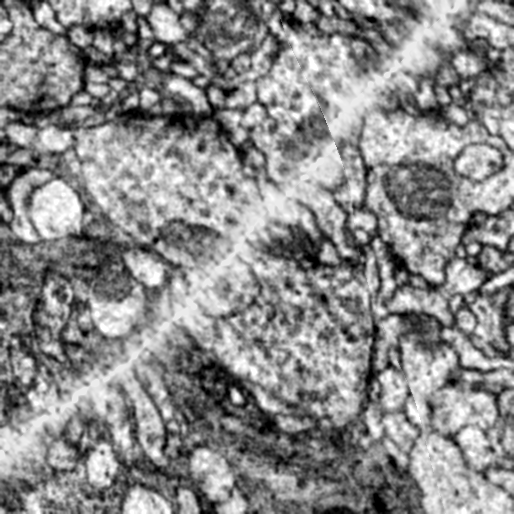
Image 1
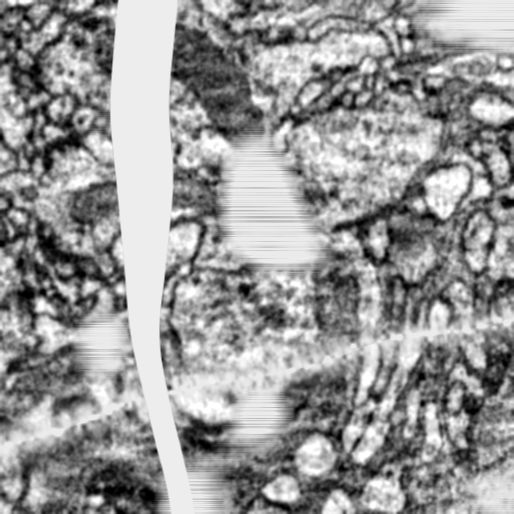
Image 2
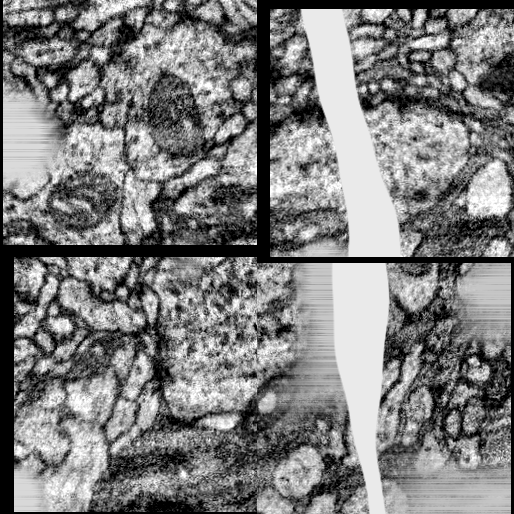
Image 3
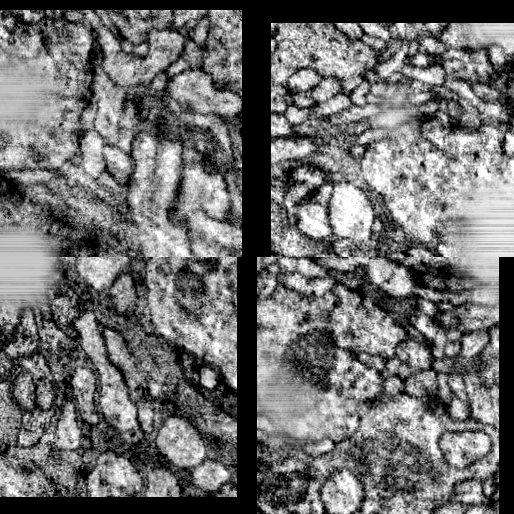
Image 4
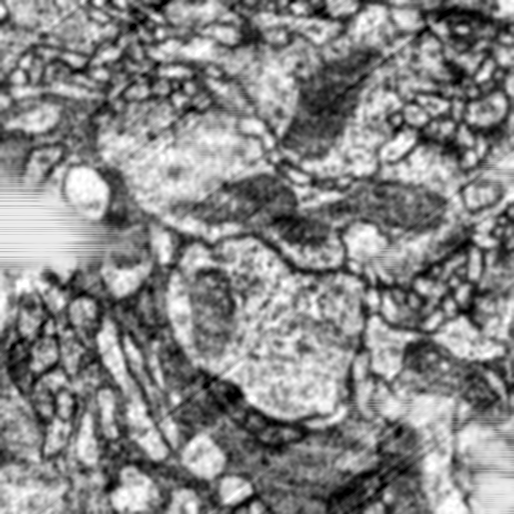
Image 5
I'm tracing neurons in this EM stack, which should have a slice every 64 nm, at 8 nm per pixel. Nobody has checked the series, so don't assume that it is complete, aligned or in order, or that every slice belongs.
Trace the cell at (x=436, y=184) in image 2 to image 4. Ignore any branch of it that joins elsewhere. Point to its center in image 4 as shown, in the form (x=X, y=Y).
(x=350, y=216)

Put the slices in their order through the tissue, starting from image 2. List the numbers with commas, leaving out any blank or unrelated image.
2, 5, 4, 3, 1

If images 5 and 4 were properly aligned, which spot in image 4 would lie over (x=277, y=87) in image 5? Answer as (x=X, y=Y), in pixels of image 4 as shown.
(x=262, y=344)

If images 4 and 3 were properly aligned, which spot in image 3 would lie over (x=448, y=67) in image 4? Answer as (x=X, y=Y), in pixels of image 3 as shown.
(x=365, y=49)

